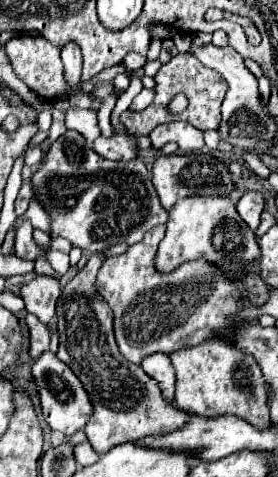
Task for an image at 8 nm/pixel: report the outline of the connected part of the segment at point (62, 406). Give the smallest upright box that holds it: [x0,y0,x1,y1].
[33,351,93,437]

